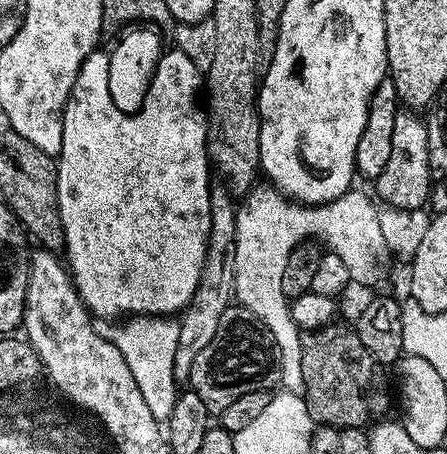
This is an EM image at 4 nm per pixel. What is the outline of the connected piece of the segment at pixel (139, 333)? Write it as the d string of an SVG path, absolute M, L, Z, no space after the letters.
M136 315L125 321L115 322L111 327L114 328L108 331L109 338L128 363L128 369L132 371L132 378L136 381L136 389L140 389L152 417L164 421L172 413L172 405L176 405L180 394L179 388L174 388L176 345L180 337L178 323L170 317Z

